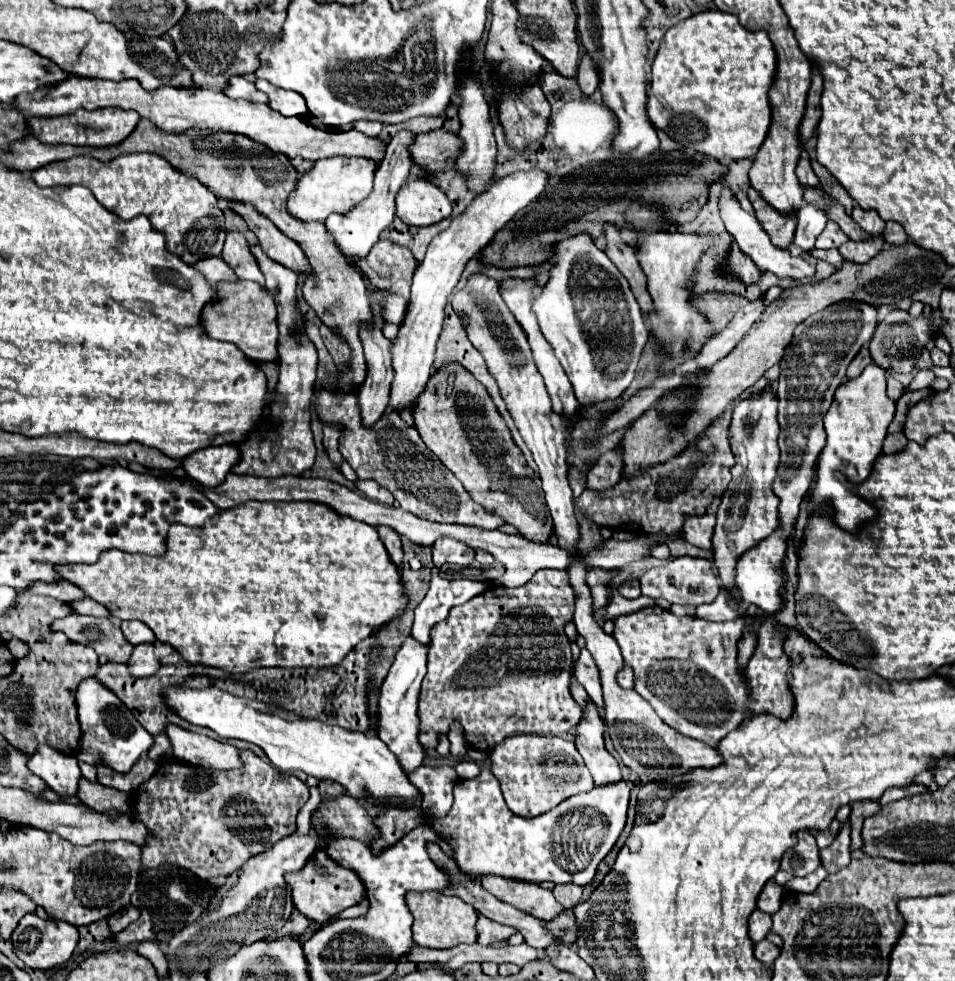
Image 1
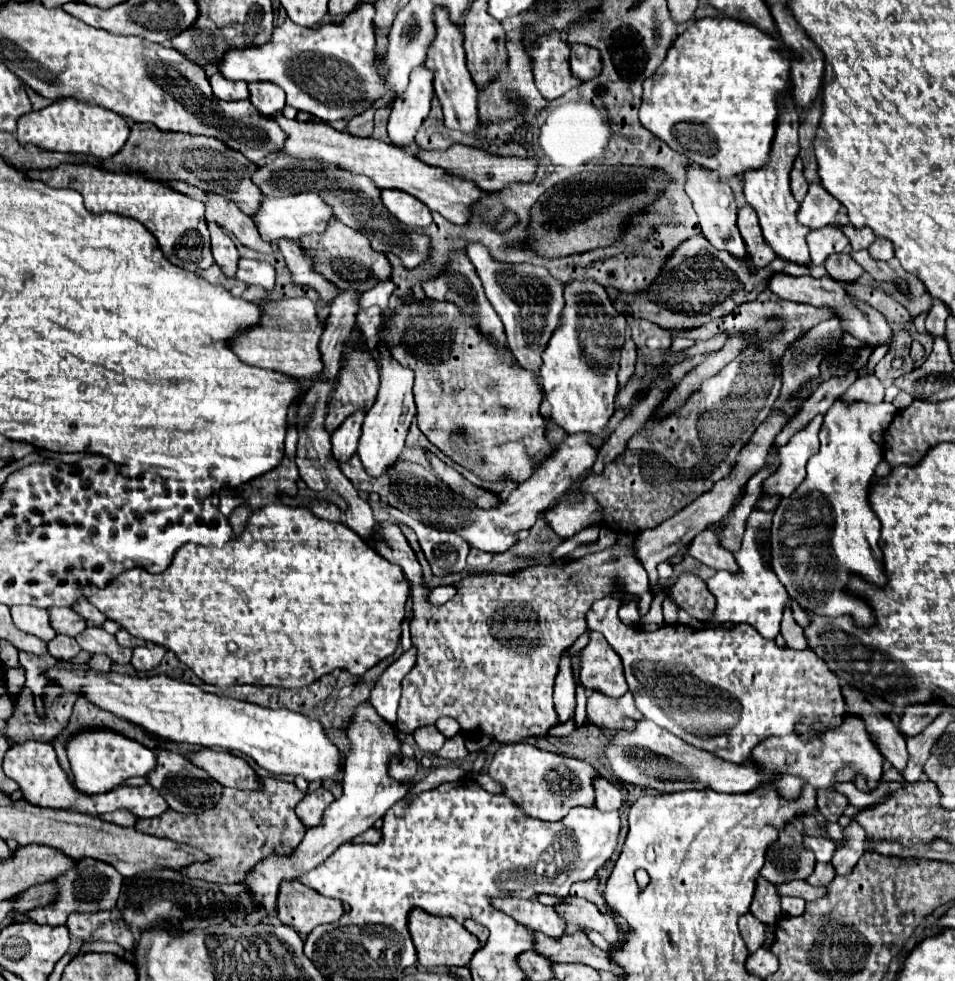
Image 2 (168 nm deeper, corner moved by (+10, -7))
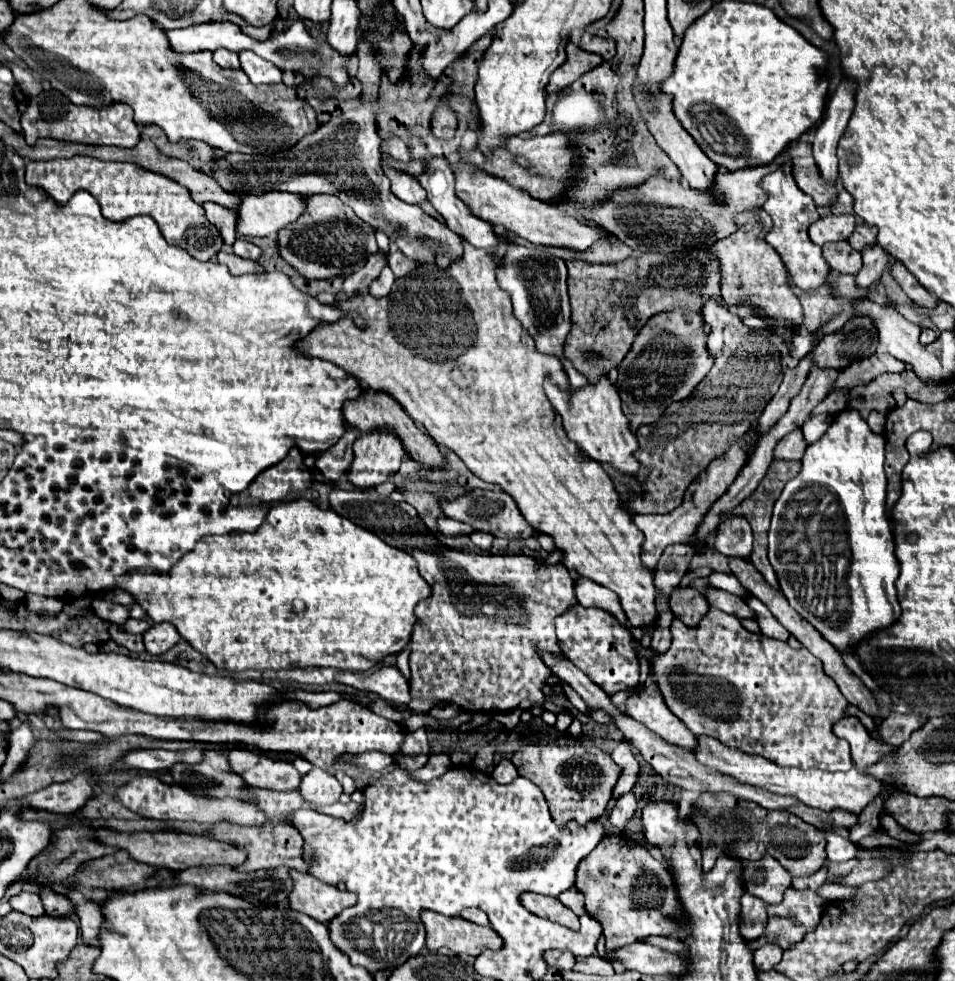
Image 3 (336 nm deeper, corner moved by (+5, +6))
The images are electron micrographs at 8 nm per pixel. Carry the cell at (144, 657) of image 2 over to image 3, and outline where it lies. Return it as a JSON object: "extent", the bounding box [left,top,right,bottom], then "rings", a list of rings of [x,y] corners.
{"extent":[143,624,181,654],"rings":[[[153,624],[149,632],[143,634],[143,642],[145,642],[145,650],[149,654],[165,654],[169,648],[173,648],[177,642],[181,640],[181,636],[177,634],[177,630],[171,624]]]}

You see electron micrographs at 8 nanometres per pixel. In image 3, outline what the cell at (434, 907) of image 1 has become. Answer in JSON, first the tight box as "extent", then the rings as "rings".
{"extent":[421,910,503,956],"rings":[[[423,910],[421,920],[427,930],[429,950],[439,950],[445,946],[455,954],[479,956],[485,948],[499,950],[503,946],[503,940],[493,928],[479,926],[475,922],[463,920],[461,916],[443,916],[431,910]]]}

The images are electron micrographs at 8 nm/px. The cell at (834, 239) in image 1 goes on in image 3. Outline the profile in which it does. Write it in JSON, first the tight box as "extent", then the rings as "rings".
{"extent":[809,214,855,246],"rings":[[[831,214],[819,218],[809,226],[809,238],[813,244],[823,246],[825,242],[847,240],[855,228],[855,216],[851,214]]]}

